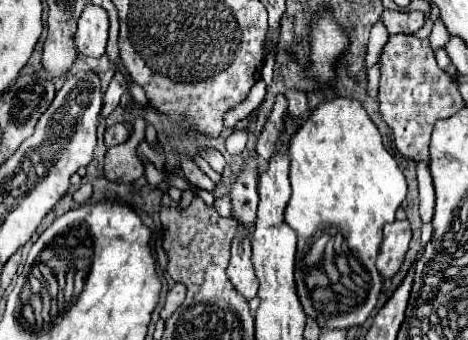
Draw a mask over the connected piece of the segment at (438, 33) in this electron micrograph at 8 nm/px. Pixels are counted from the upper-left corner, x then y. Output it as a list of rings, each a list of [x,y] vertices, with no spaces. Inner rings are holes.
[[[435,20],[435,22],[433,22],[433,30],[431,30],[429,40],[431,40],[431,48],[433,48],[433,50],[443,48],[443,46],[447,44],[447,40],[449,40],[449,32],[447,32],[447,28],[443,26],[441,20]]]

